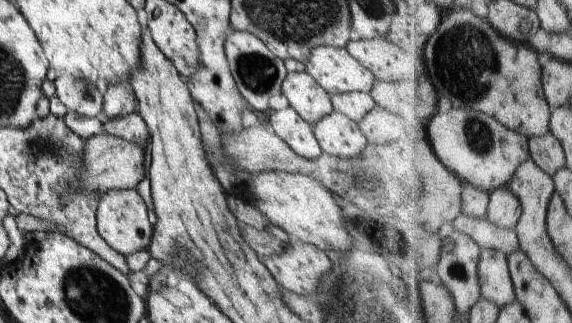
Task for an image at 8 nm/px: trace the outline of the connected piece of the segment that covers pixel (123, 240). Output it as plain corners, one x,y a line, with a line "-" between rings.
135,189
111,190
102,195
97,207
97,230
100,237
115,249
120,258
148,249
153,238
153,225
142,197

